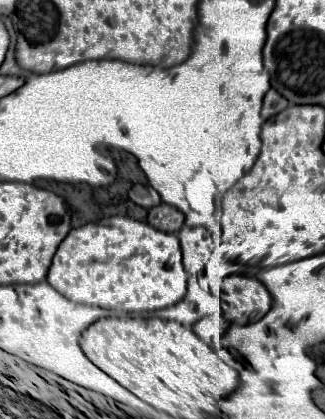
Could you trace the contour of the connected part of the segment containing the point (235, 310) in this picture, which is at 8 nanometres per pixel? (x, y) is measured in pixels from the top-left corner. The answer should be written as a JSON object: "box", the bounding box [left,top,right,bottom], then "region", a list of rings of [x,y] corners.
{"box":[219,276,271,324],"region":[[[227,276],[219,300],[229,306],[229,320],[237,324],[251,324],[261,320],[271,308],[271,294],[257,278]]]}

